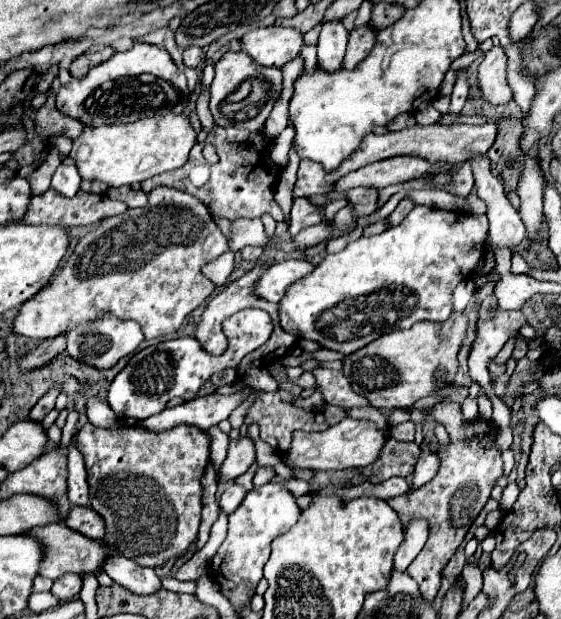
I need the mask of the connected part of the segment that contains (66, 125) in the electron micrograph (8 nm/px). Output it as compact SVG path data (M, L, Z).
M52 92L48 94L48 102L36 110L34 130L40 138L54 138L54 136L62 136L66 132L66 136L70 140L76 140L84 132L84 128L86 126L80 120L72 120L56 110Z

